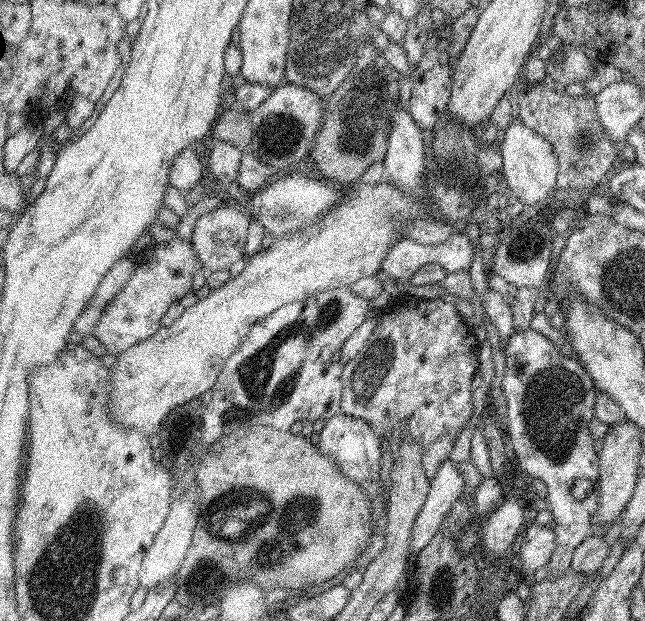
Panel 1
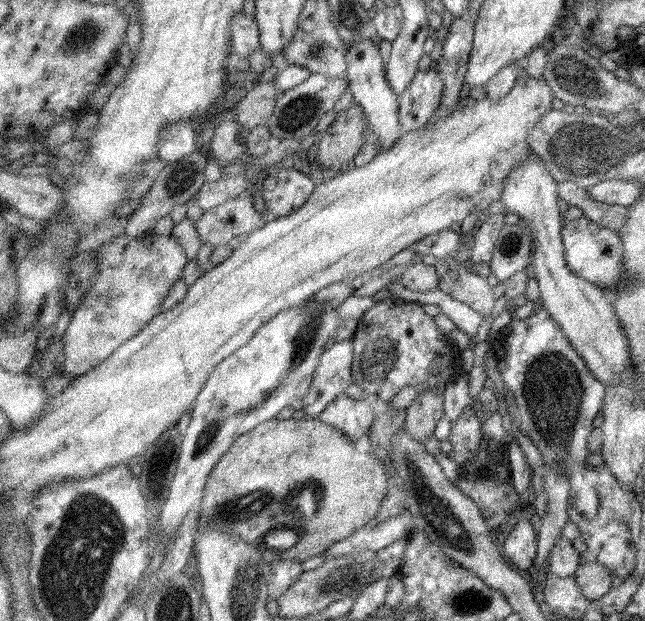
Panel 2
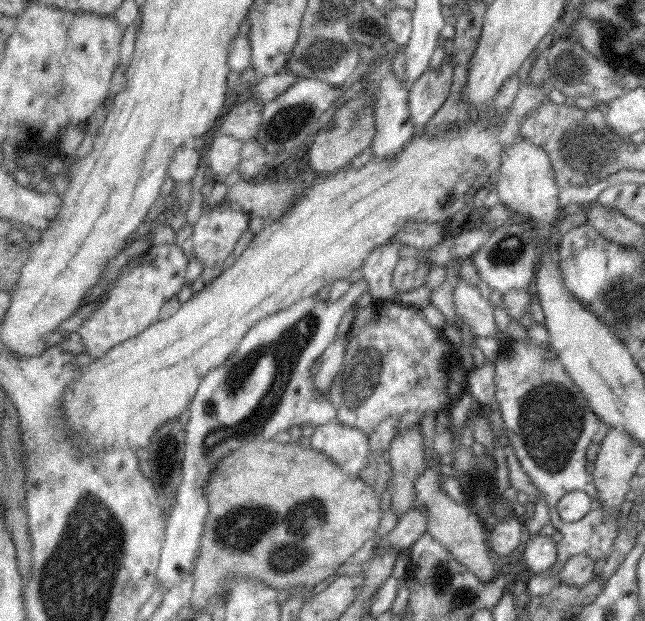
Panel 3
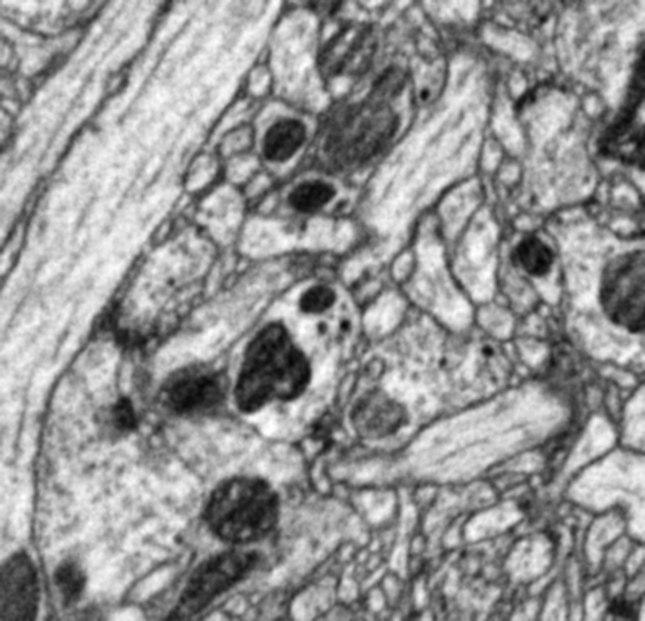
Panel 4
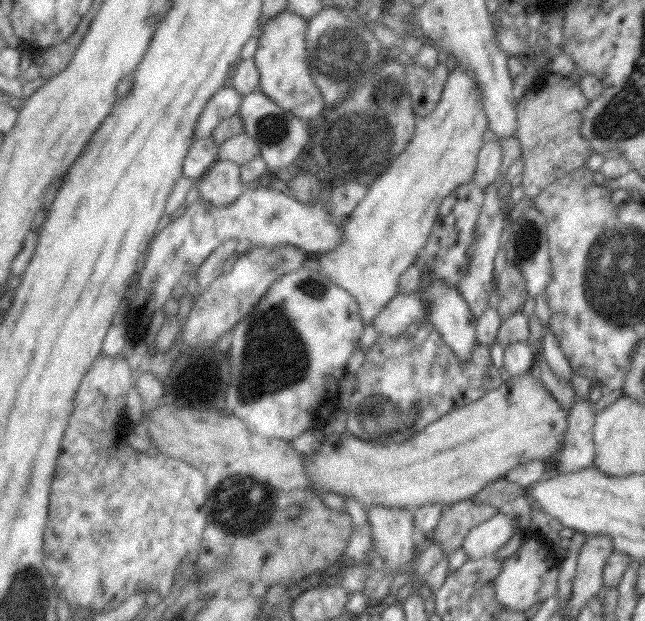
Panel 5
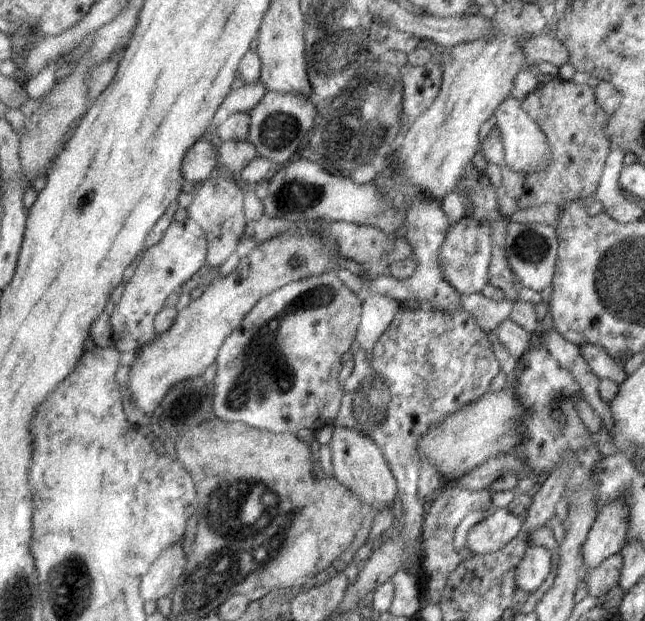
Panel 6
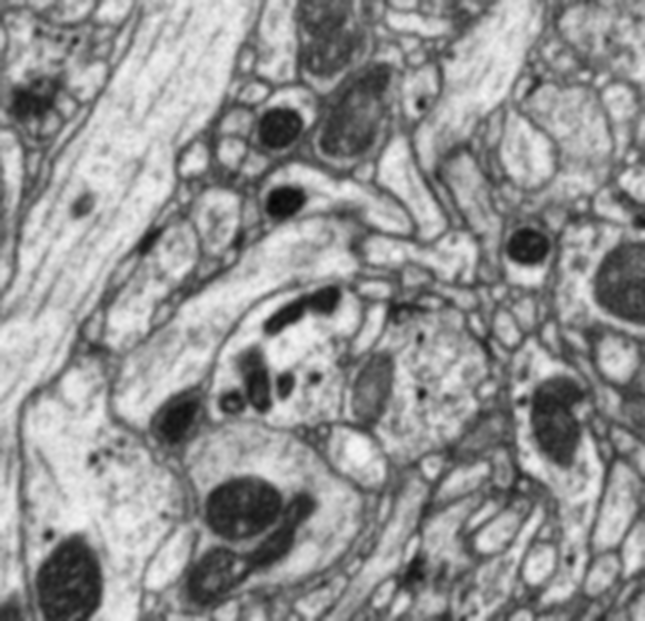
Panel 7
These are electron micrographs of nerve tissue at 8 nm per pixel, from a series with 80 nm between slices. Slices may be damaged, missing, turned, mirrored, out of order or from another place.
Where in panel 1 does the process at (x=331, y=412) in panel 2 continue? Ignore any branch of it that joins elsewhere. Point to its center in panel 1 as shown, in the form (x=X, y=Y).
(x=357, y=450)

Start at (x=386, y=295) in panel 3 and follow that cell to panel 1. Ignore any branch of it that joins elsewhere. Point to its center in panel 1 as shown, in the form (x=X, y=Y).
(x=405, y=258)

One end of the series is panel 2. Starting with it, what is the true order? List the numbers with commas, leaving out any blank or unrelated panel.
2, 3, 1, 7, 6, 4, 5

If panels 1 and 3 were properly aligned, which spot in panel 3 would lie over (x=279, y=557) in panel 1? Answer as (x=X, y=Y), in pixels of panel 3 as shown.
(x=288, y=562)

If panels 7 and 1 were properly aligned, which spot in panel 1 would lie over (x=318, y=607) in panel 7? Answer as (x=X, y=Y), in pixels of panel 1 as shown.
(x=313, y=620)

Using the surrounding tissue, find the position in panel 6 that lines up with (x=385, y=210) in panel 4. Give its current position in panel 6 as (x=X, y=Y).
(x=383, y=215)

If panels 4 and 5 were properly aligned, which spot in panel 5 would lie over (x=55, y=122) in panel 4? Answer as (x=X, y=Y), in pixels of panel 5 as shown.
(x=63, y=124)

